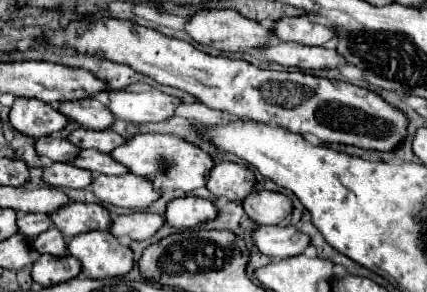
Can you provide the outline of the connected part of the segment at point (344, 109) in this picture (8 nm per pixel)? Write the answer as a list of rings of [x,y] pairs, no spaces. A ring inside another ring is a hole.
[[[73,21],[65,29],[51,33],[47,41],[53,45],[73,45],[79,51],[99,51],[109,61],[125,63],[161,85],[191,93],[211,109],[221,109],[241,119],[279,125],[293,133],[313,133],[323,143],[343,143],[385,153],[395,149],[407,135],[407,117],[367,87],[315,77],[305,71],[259,69],[243,59],[207,55],[187,41],[165,37],[155,29],[131,21]]]

